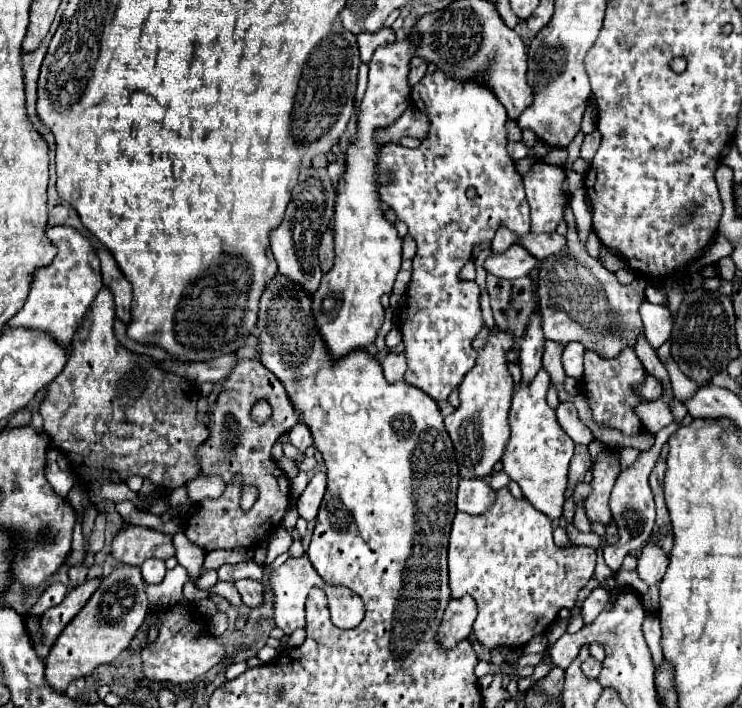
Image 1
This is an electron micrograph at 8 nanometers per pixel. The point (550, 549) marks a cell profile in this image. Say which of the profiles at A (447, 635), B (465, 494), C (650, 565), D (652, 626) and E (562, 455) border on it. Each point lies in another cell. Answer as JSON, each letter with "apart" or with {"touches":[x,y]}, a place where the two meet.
{"A":{"touches":[476,607]},"B":{"touches":[483,511]},"C":"apart","D":"apart","E":{"touches":[538,509]}}

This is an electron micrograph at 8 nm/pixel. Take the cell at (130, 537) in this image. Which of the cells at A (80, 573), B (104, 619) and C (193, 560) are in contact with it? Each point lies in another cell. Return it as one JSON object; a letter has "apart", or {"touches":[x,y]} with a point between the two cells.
{"A":"apart","B":{"touches":[128,564]},"C":{"touches":[173,545]}}

